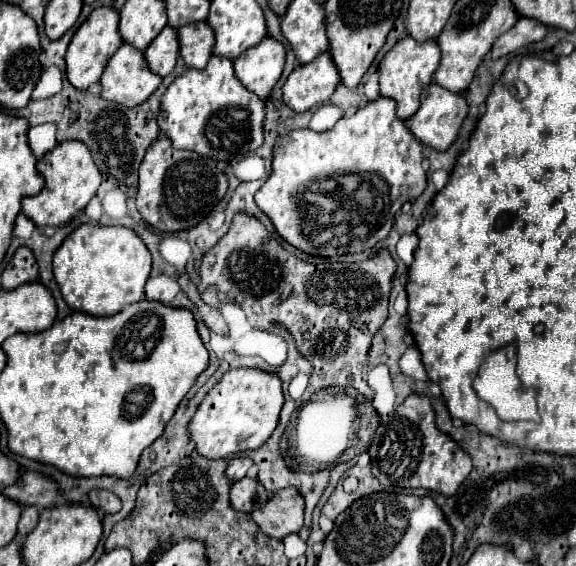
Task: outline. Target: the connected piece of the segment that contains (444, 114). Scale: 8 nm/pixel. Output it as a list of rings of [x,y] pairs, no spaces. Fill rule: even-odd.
[[[429,84],[423,92],[421,92],[421,106],[419,110],[407,120],[407,128],[411,130],[411,134],[425,146],[431,146],[439,152],[447,150],[453,140],[457,138],[459,126],[467,116],[467,102],[463,98],[463,94],[455,94],[449,92],[437,84]]]

